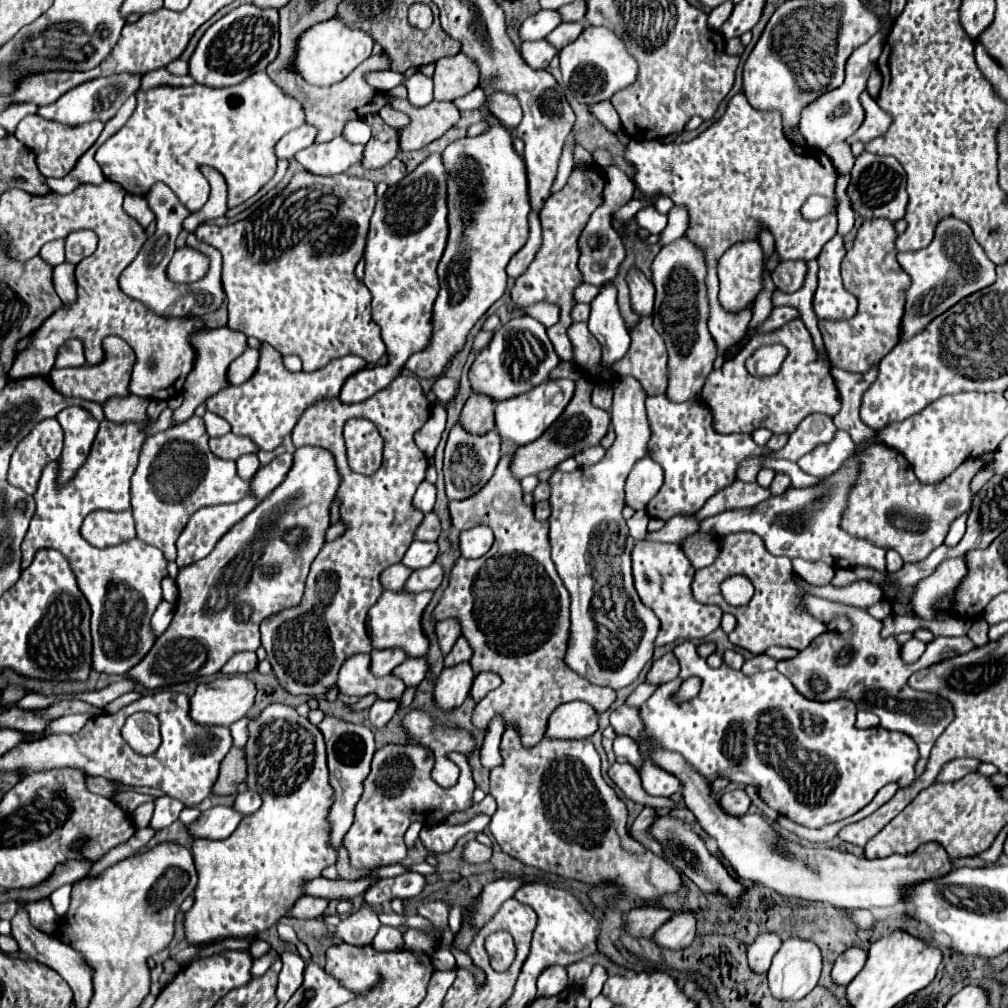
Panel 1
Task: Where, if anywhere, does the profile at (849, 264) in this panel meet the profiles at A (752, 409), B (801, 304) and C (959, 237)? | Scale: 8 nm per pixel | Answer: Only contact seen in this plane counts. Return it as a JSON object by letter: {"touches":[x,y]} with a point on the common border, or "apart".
{"A":{"touches":[829,359]},"B":{"touches":[821,336]},"C":{"touches":[905,293]}}

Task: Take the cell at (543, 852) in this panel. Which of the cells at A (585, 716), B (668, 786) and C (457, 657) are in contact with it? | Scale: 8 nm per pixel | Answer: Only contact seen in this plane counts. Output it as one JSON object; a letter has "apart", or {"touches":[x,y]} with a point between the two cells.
{"A":{"touches":[566,738]},"B":"apart","C":"apart"}

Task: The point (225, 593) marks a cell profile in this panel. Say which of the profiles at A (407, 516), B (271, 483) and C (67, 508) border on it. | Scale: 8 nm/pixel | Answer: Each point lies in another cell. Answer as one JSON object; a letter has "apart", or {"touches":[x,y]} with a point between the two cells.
{"A":{"touches":[292,606]},"B":{"touches":[283,481]},"C":{"touches":[145,656]}}

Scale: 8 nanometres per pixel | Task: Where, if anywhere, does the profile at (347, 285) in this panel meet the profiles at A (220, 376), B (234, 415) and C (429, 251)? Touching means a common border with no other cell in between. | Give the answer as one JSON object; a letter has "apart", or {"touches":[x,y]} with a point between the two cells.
{"A":{"touches":[237,331]},"B":{"touches":[338,358]},"C":{"touches":[373,319]}}

